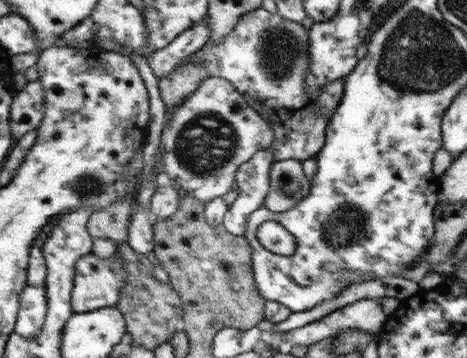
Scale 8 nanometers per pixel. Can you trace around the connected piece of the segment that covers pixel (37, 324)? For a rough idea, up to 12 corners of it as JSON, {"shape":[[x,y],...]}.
{"shape":[[47,287],[23,291],[16,332],[42,335],[49,312]]}

